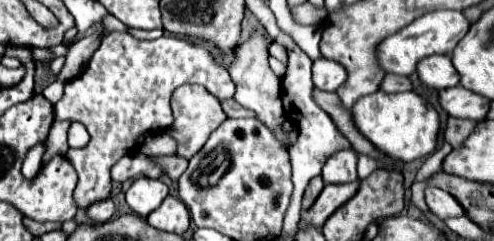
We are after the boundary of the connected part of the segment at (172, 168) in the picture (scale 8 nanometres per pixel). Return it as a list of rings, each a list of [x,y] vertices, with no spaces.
[[[173,155],[171,161],[159,161],[163,167],[165,167],[165,173],[177,181],[181,177],[181,173],[187,169],[187,159],[185,157],[179,157],[179,155]]]

